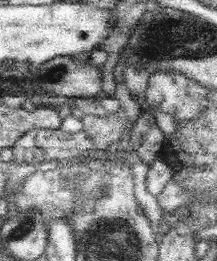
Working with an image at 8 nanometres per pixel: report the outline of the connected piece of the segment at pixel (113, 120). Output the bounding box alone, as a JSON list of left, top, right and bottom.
[82,109,128,152]

